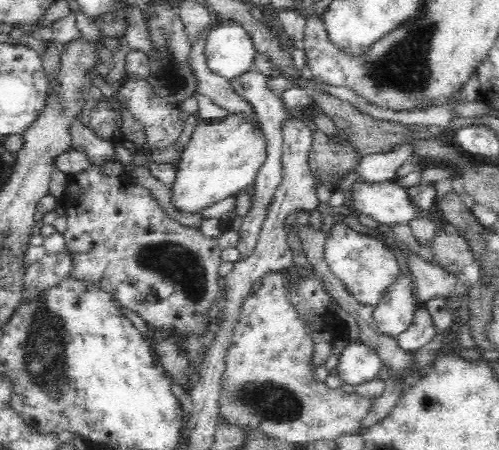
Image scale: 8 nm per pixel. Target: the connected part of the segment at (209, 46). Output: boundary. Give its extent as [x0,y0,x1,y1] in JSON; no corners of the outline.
[204,20,257,80]

